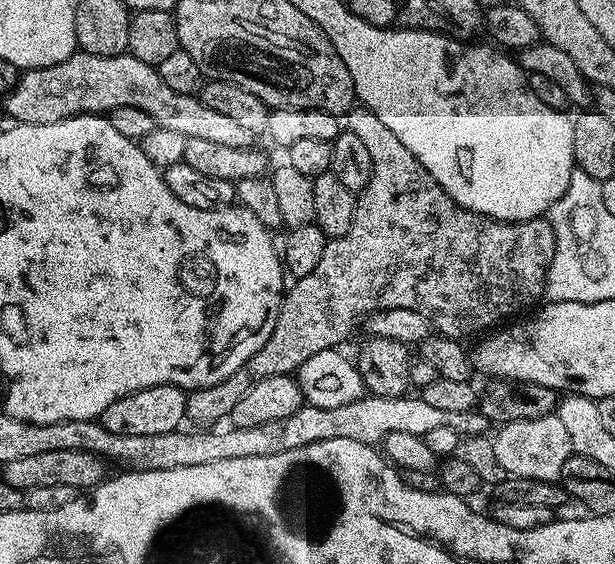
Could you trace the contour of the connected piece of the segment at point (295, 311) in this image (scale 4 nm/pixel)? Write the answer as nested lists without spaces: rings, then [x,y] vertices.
[[[362,106],[352,108],[346,113],[345,128],[361,138],[373,162],[373,174],[369,174],[369,182],[355,201],[353,226],[349,226],[345,234],[328,239],[325,254],[321,254],[321,262],[317,262],[317,270],[295,280],[292,288],[290,285],[284,291],[277,326],[273,326],[269,342],[265,342],[265,346],[261,346],[261,350],[257,350],[257,354],[241,366],[241,370],[229,374],[225,382],[217,382],[217,386],[208,388],[192,388],[187,392],[187,420],[195,423],[192,425],[215,426],[226,421],[233,406],[237,406],[238,400],[248,390],[253,390],[257,382],[298,373],[300,366],[309,362],[313,354],[343,346],[339,344],[345,343],[354,334],[355,327],[358,324],[360,327],[367,317],[376,312],[417,310],[417,314],[431,322],[438,335],[463,342],[466,336],[478,337],[512,318],[530,313],[544,299],[547,271],[555,253],[555,235],[550,219],[521,220],[518,224],[509,224],[505,220],[495,220],[462,208],[449,198],[449,194],[445,194],[445,190],[441,190],[433,174],[429,174],[429,170],[413,158],[401,138],[397,138],[397,134],[393,134],[393,130],[389,130],[389,126],[385,126],[373,110]]]

